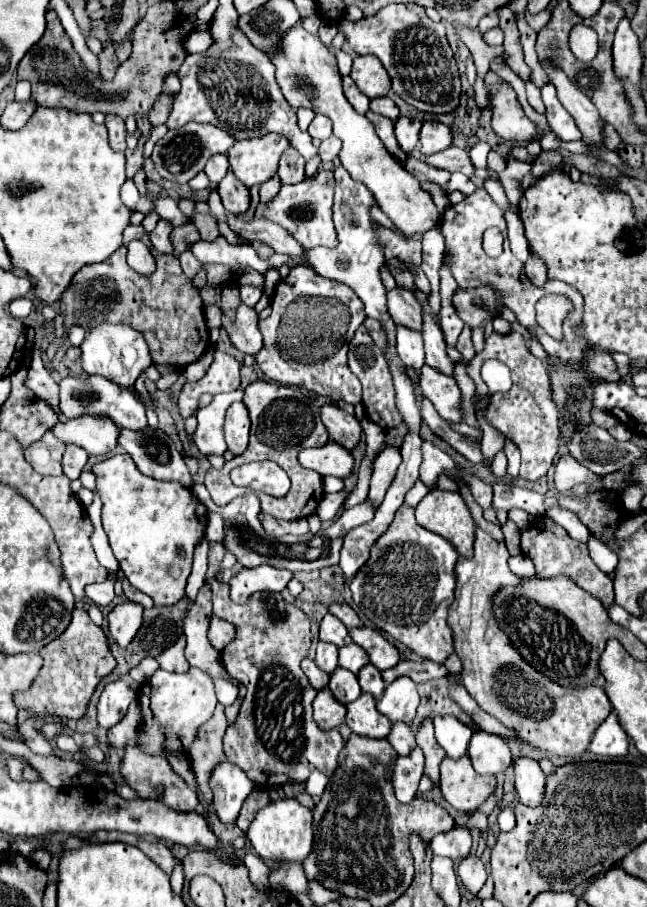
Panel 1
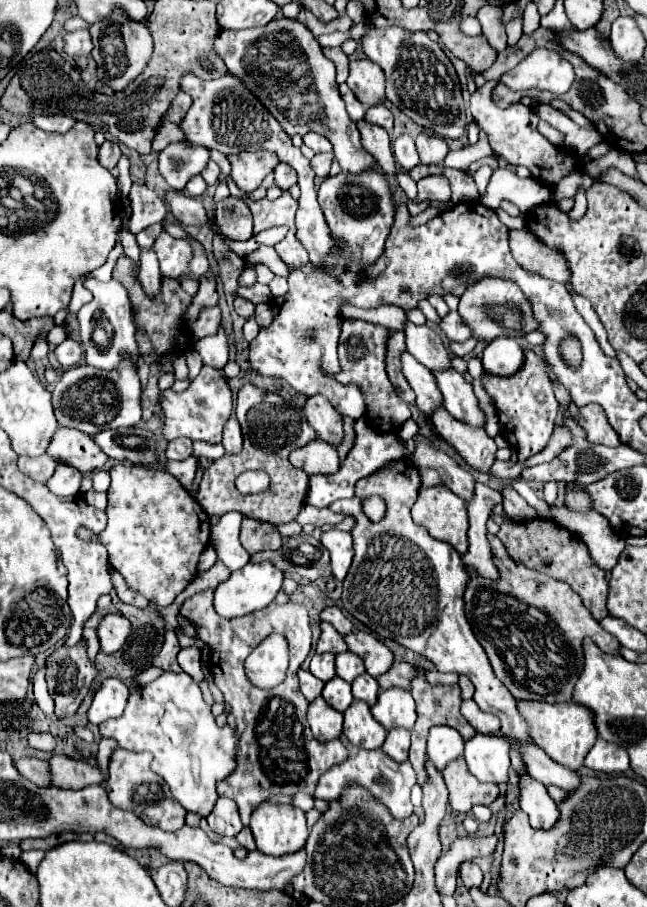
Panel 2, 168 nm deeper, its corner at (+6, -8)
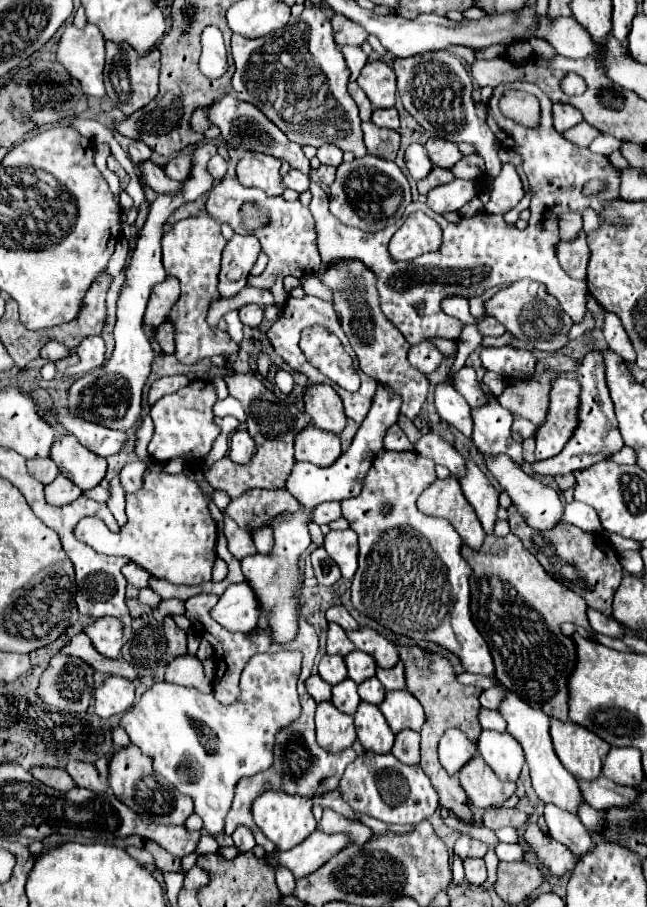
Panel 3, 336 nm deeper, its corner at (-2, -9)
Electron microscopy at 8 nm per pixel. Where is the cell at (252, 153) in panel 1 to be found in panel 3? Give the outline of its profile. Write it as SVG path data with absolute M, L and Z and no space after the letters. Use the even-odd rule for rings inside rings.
M246 151L236 167L238 181L244 187L264 189L268 195L282 195L282 177L280 177L280 161L276 157Z

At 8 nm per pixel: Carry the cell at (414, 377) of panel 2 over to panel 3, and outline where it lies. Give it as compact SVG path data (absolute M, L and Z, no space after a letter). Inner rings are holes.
M440 383L436 387L436 411L438 415L456 427L462 435L472 437L472 407L462 399L462 395L448 383Z

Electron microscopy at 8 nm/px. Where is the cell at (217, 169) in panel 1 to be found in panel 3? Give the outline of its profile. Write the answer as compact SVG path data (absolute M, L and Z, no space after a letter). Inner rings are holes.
M214 155L214 157L210 159L210 163L208 163L208 169L210 169L212 177L220 181L220 179L222 179L222 177L226 175L226 169L228 169L228 163L226 163L226 159L224 159L222 155Z

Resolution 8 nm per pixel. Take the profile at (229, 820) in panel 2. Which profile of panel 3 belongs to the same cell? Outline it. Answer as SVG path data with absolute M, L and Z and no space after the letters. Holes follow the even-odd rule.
M238 827L234 833L232 833L232 839L234 839L234 847L240 851L240 853L246 853L250 851L256 843L254 843L254 835L246 829L246 827Z

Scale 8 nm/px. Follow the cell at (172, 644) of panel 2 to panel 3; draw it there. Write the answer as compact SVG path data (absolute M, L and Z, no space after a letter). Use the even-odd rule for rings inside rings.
M166 617L164 631L166 631L166 637L168 637L168 653L170 653L170 657L184 655L186 653L186 633L174 623L172 617Z

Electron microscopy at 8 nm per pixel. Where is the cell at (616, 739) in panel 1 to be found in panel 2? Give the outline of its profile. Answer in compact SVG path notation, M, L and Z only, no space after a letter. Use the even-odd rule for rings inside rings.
M598 738L594 748L588 752L584 766L592 768L596 772L622 774L630 768L630 762L628 762L628 752L622 746L610 744L610 742Z

